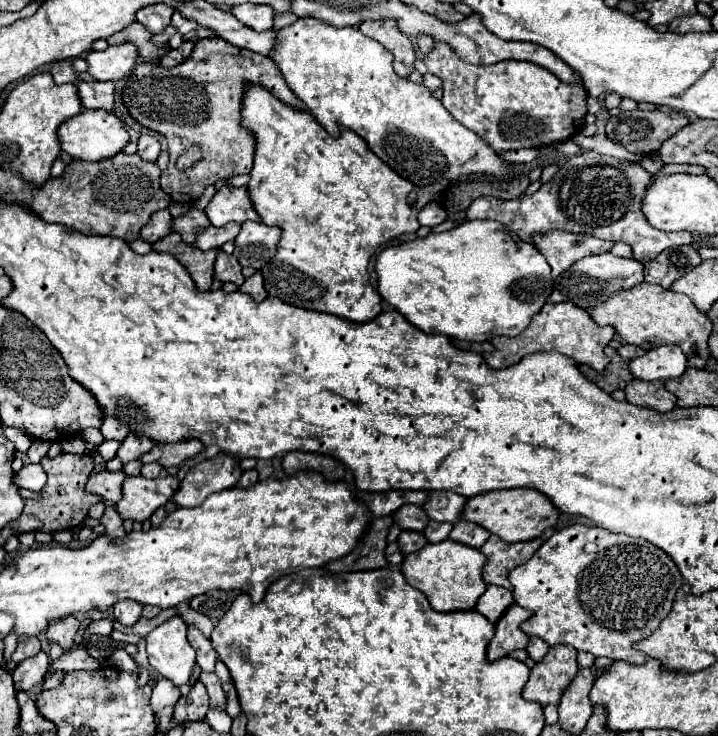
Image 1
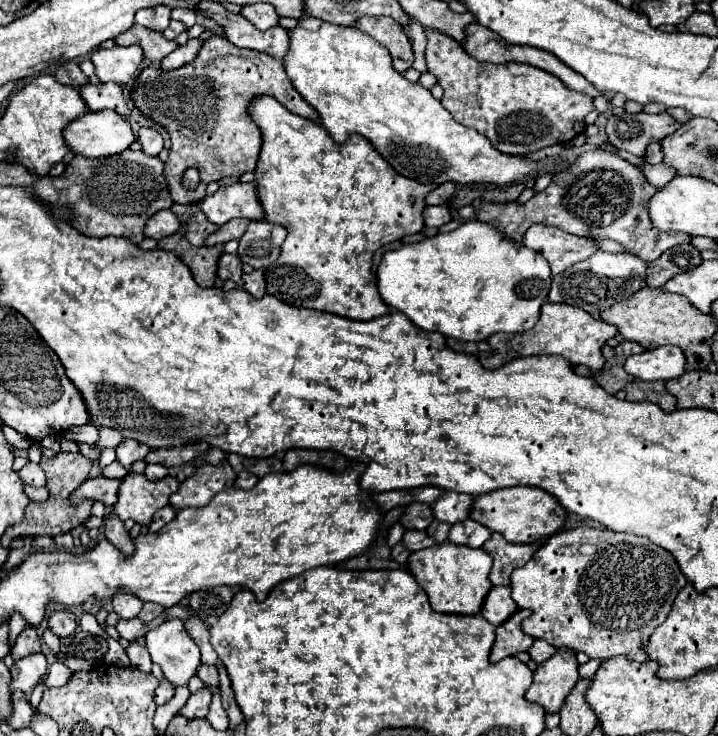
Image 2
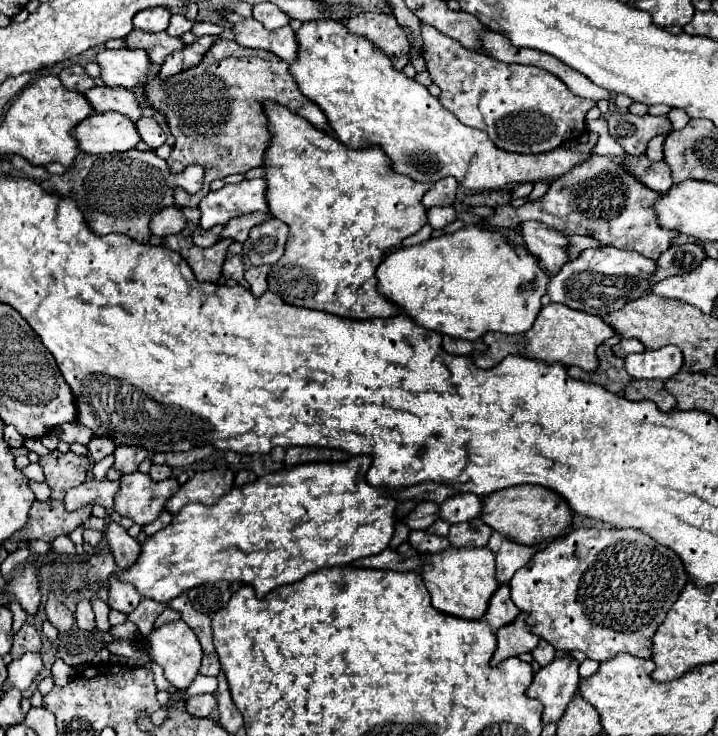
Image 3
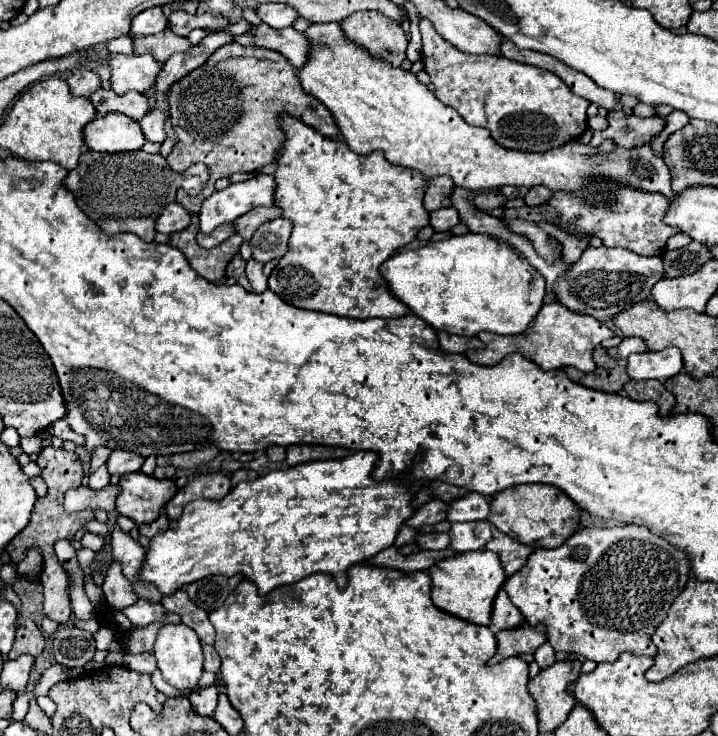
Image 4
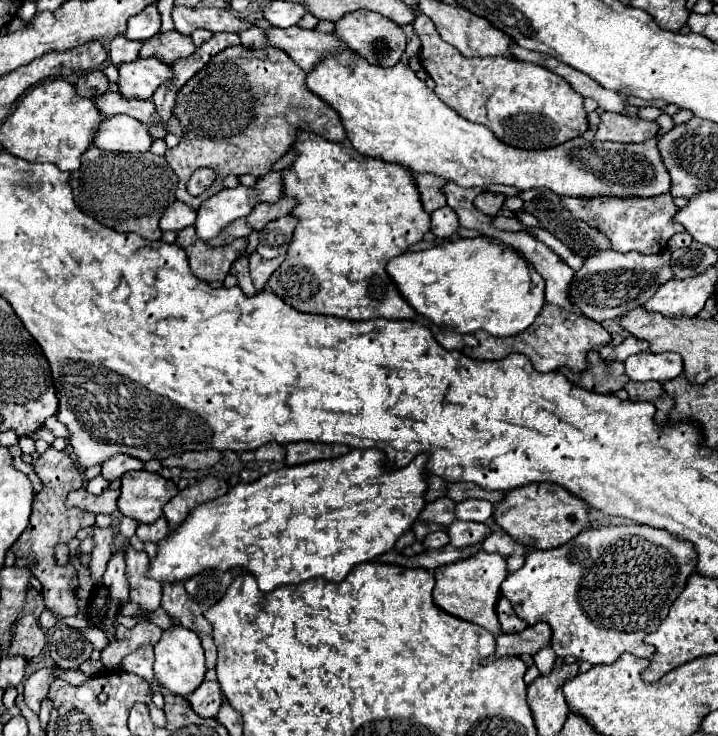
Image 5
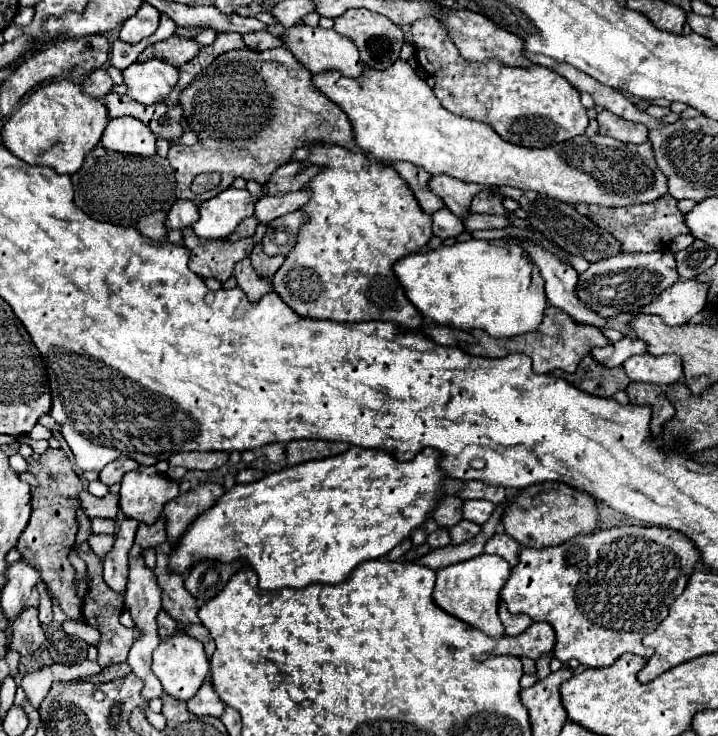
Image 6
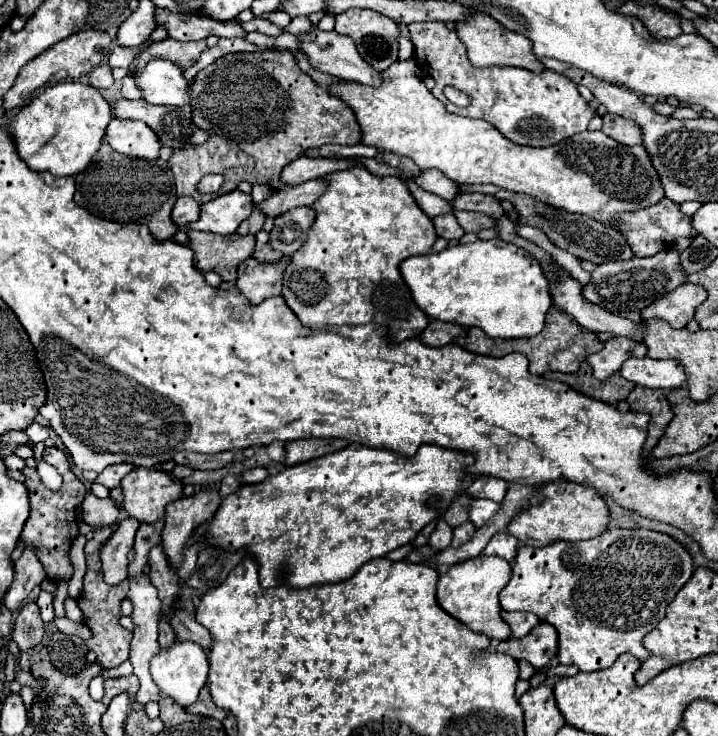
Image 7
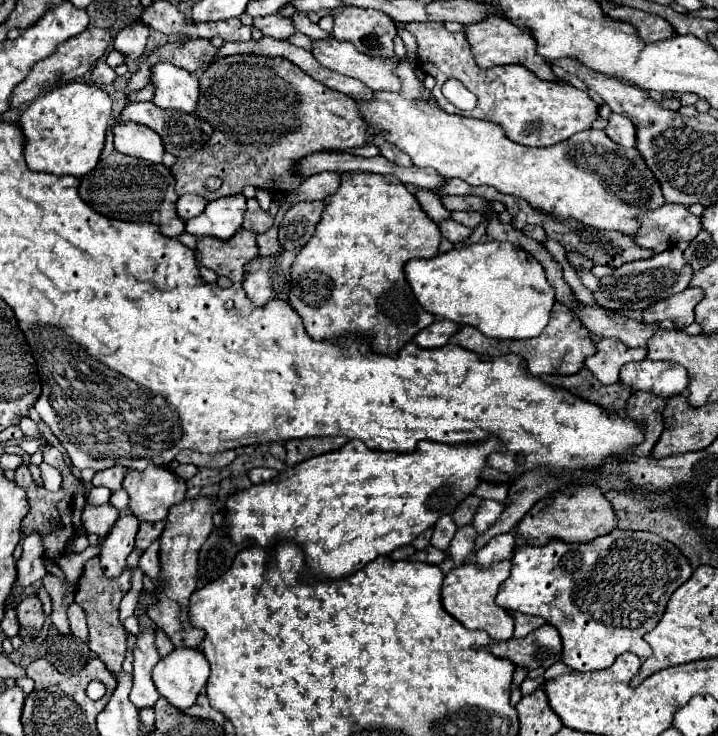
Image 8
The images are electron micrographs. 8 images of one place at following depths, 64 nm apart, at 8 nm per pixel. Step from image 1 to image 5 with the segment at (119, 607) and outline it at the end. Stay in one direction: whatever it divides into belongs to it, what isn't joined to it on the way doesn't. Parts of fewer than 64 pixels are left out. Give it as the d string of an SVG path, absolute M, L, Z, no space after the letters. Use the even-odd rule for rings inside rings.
M116 552L110 562L108 562L108 568L104 572L104 586L108 590L108 596L118 600L120 604L126 604L128 602L128 594L130 594L130 584L126 580L126 574L124 574L124 556L120 556L120 552Z

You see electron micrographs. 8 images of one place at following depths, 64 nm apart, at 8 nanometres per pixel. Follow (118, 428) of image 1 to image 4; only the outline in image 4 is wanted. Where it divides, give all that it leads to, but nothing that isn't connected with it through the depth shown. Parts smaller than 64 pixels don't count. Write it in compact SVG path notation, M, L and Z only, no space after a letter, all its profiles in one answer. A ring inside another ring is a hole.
M104 446L94 448L94 452L92 452L92 462L90 462L90 472L96 472L96 470L108 460L110 454L112 454L110 448L104 448Z

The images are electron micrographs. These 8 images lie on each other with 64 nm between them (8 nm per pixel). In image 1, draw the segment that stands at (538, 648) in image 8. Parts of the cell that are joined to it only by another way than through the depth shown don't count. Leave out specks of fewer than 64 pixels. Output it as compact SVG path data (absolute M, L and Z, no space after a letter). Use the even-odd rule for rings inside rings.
M512 604L502 614L502 618L496 622L496 634L486 648L488 660L498 660L508 656L512 650L526 648L528 636L520 630L520 624L528 618L530 618L530 612L518 604Z

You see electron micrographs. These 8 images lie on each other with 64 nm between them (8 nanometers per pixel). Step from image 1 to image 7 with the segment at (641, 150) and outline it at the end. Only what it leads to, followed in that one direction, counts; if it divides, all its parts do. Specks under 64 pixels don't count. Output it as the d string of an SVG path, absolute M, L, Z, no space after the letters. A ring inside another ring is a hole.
M608 112L602 116L602 120L604 120L602 132L606 136L612 136L614 140L618 140L620 144L626 144L626 146L642 144L642 130L636 122L616 116L616 114L608 114Z

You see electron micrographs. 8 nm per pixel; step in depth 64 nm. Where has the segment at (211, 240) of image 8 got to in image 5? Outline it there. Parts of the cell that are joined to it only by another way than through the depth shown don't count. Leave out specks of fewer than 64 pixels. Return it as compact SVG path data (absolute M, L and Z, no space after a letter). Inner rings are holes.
M188 226L184 230L178 232L176 242L180 244L180 248L186 250L188 260L190 260L190 268L192 272L206 282L214 282L214 280L224 280L232 262L244 254L246 242L248 238L236 238L230 244L212 248L208 244L204 244L198 236L194 226Z

